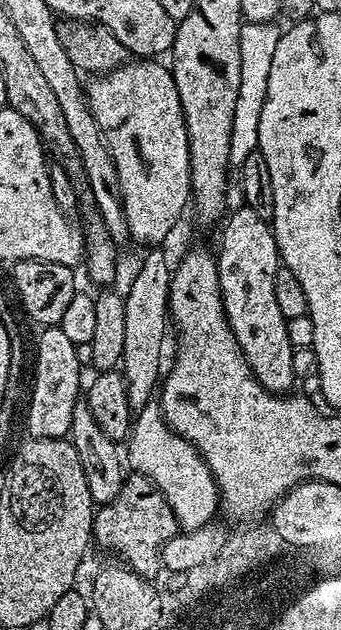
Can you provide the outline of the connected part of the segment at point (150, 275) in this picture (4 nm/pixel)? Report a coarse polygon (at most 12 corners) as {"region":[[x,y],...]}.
{"region":[[149,252],[123,300],[120,371],[131,411],[162,369],[172,266]]}

